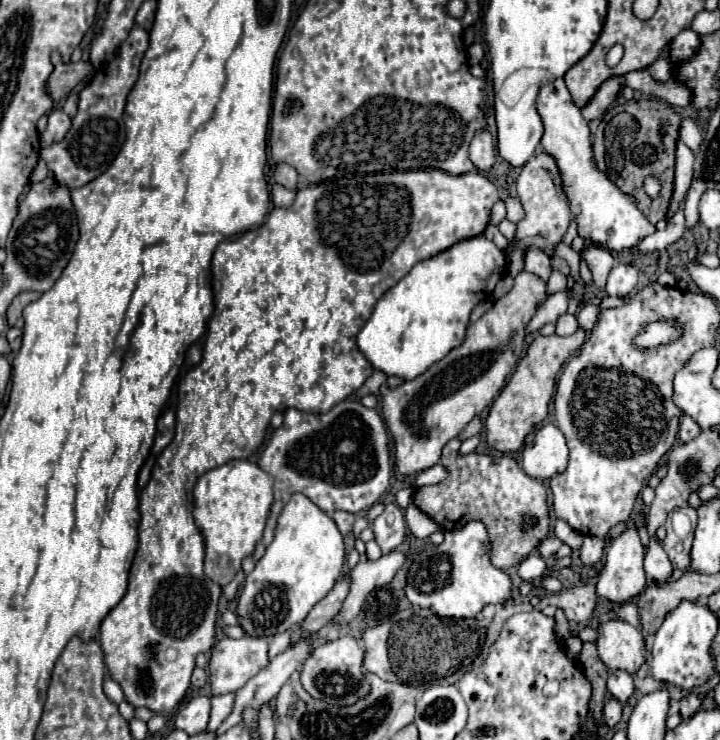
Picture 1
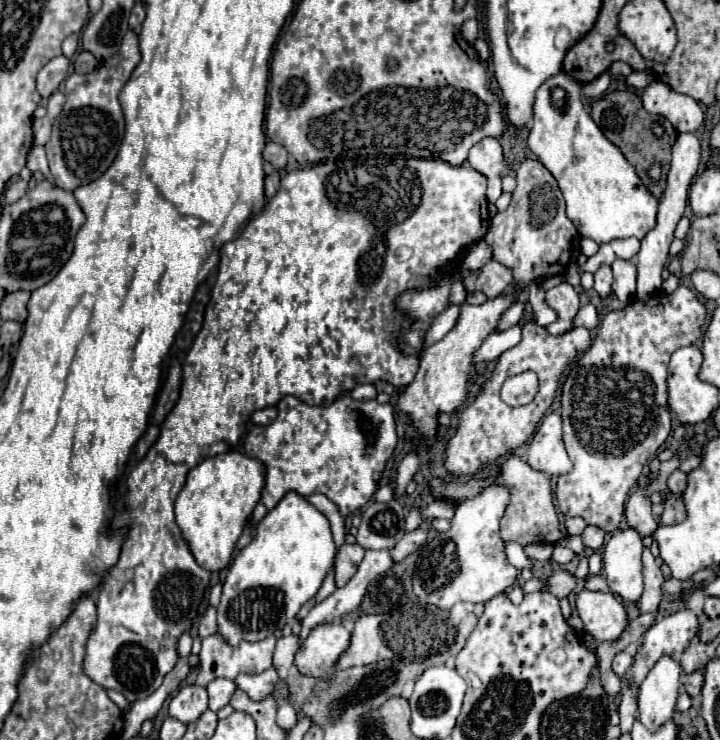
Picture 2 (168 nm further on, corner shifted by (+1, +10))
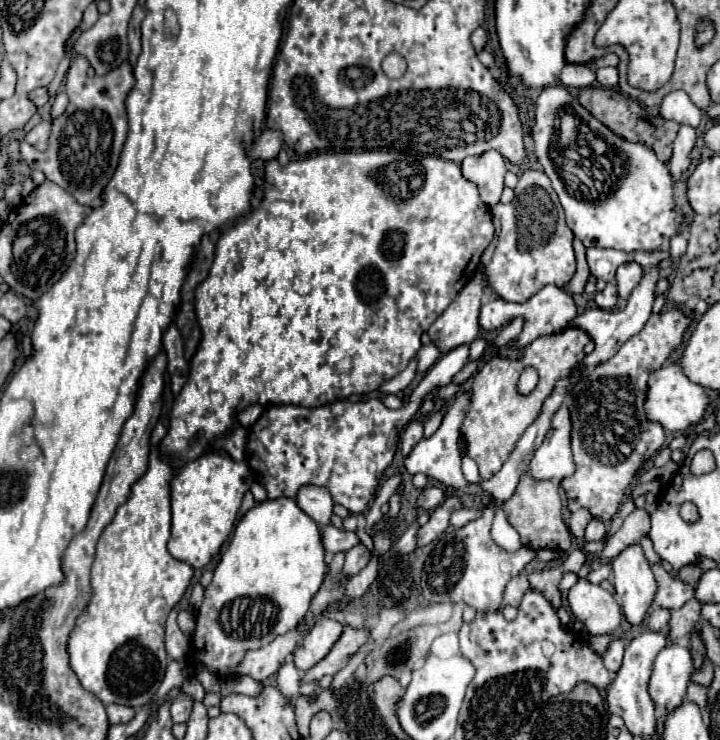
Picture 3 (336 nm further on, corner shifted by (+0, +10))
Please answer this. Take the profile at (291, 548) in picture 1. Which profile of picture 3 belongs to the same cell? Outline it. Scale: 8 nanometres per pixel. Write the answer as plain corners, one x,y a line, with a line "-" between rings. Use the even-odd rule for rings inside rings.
279,497
279,499
267,499
267,501
263,501
263,503
257,503
257,505
239,521
239,525
235,527
233,539
229,541
229,545
227,545
227,549
225,549
225,553
223,553
223,557
221,557
221,561
219,561
219,565
217,565
217,569
215,569
215,573
213,573
213,583
209,585
209,589
205,589
205,601
203,601
203,605
201,605
197,617
195,617
195,621
197,621
197,633
195,633
193,643
191,643
191,645
193,645
193,649
191,649
191,653
189,653
191,661
205,665
207,669
215,671
219,677
231,675
231,673
235,671
235,665
239,665
239,661
243,659
245,651
249,651
249,649
259,649
259,647
271,643
277,635
283,635
283,633
287,633
287,631
291,631
291,629
295,629
295,627
299,625
299,621
301,621
301,619
305,617
305,613
309,611
311,599
313,599
315,593
319,591
319,587
321,587
321,583
323,583
323,579
325,579
325,573
327,573
327,565
325,565
325,547
323,547
323,541
321,541
321,529
319,529
319,525
317,525
307,513
303,513
303,511
299,509
299,505
295,503
295,499

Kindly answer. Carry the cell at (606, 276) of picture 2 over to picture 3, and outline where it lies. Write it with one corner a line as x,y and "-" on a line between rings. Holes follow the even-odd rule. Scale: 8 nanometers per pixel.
609,281
605,285
605,289
595,295
595,303
601,309
613,309
615,307
615,303
617,303
617,287
615,287
613,281

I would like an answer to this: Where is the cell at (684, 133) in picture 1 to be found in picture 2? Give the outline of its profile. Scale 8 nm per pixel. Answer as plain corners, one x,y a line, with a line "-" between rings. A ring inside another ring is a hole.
656,79
644,89
642,101
648,113
668,119
680,133
694,133
704,121
698,101
684,93
672,91
666,83

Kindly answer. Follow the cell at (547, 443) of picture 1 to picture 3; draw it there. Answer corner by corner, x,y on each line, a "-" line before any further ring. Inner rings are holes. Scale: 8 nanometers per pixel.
565,405
559,407
559,411
551,419
551,429
545,437
545,441
535,451
529,473
535,479
565,479
571,473
575,473
575,463
571,457
571,421
569,411

